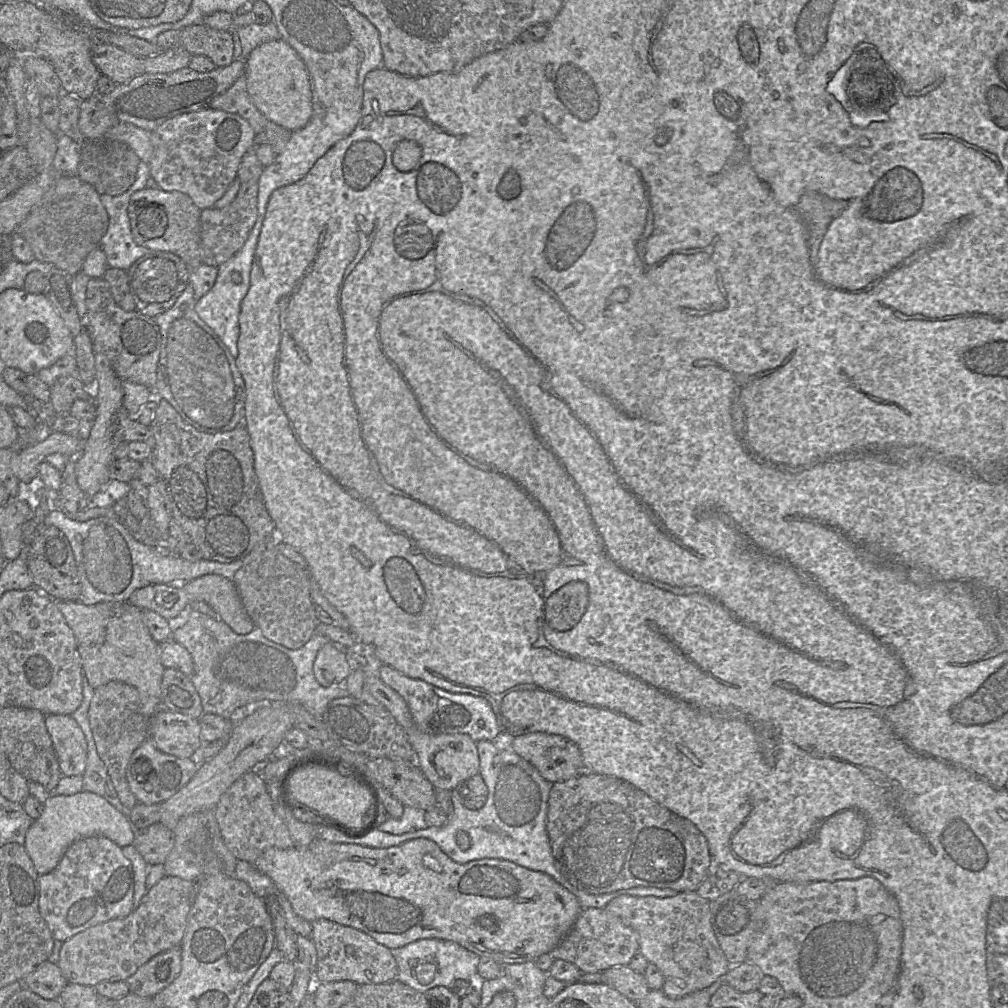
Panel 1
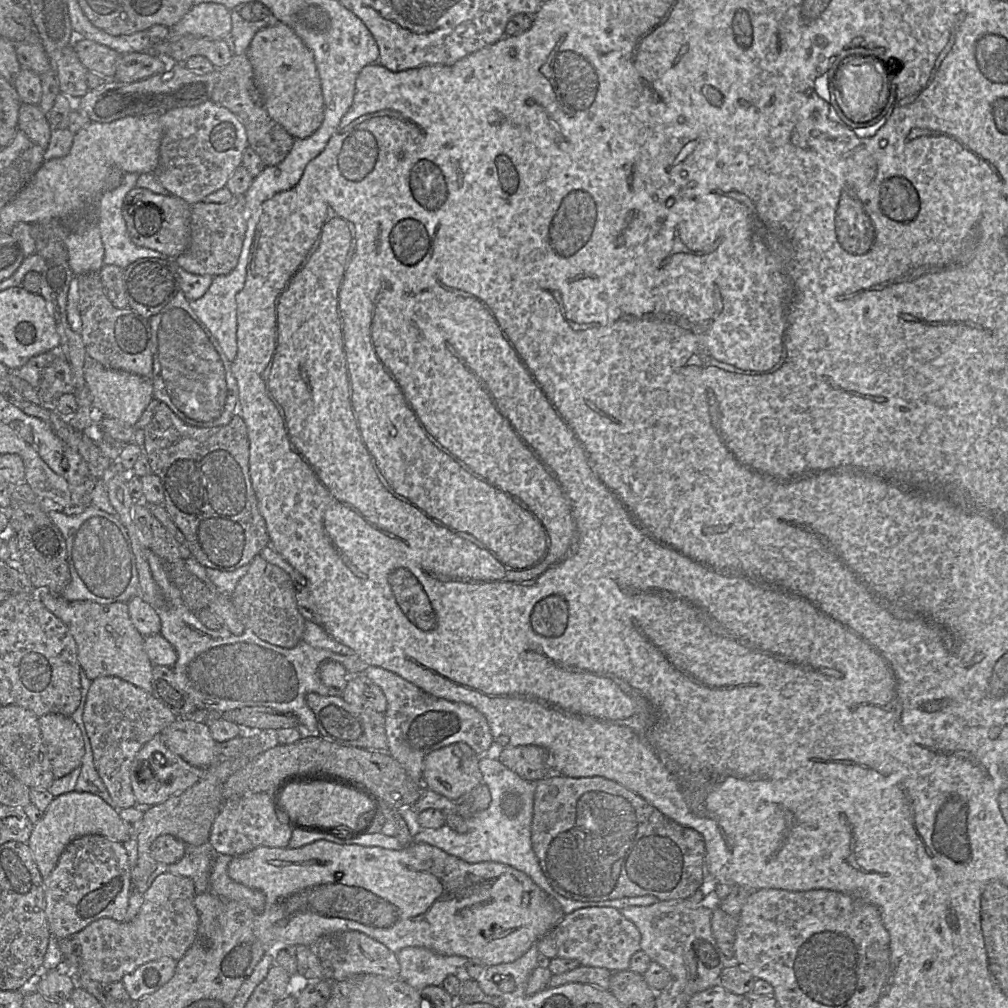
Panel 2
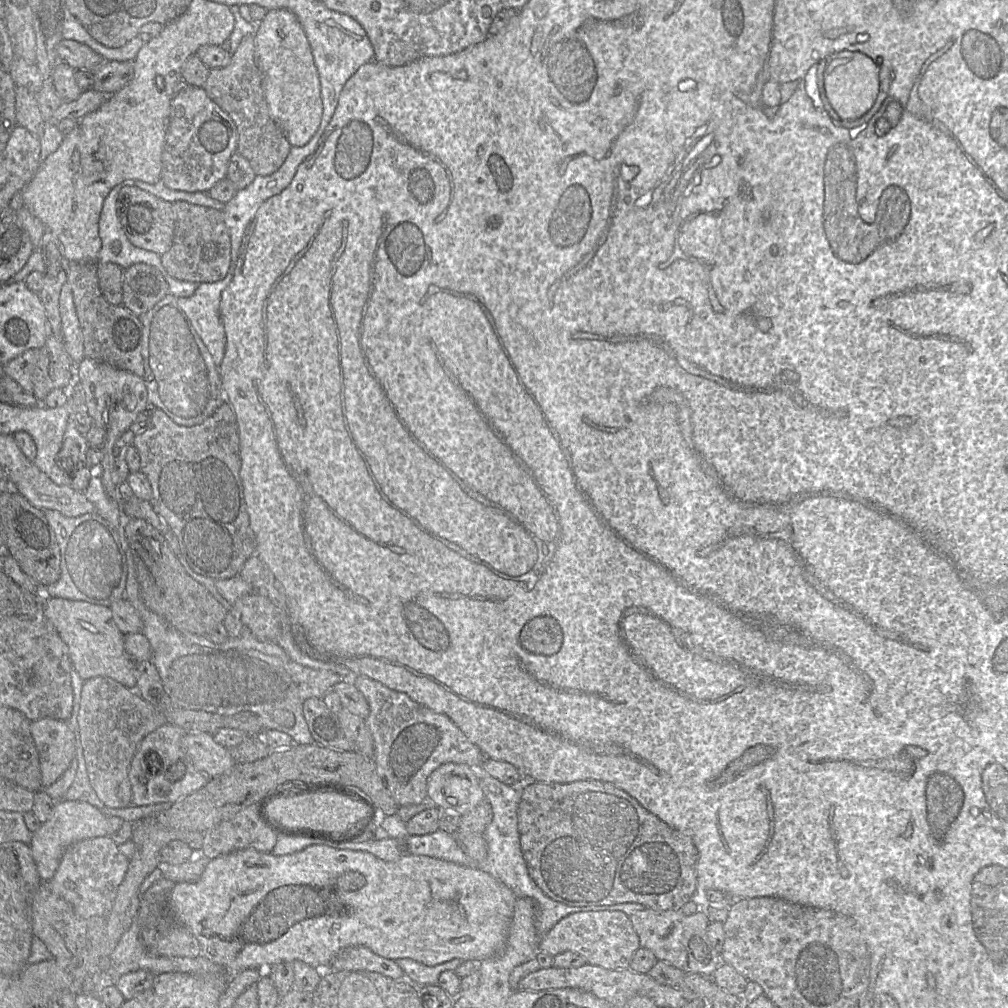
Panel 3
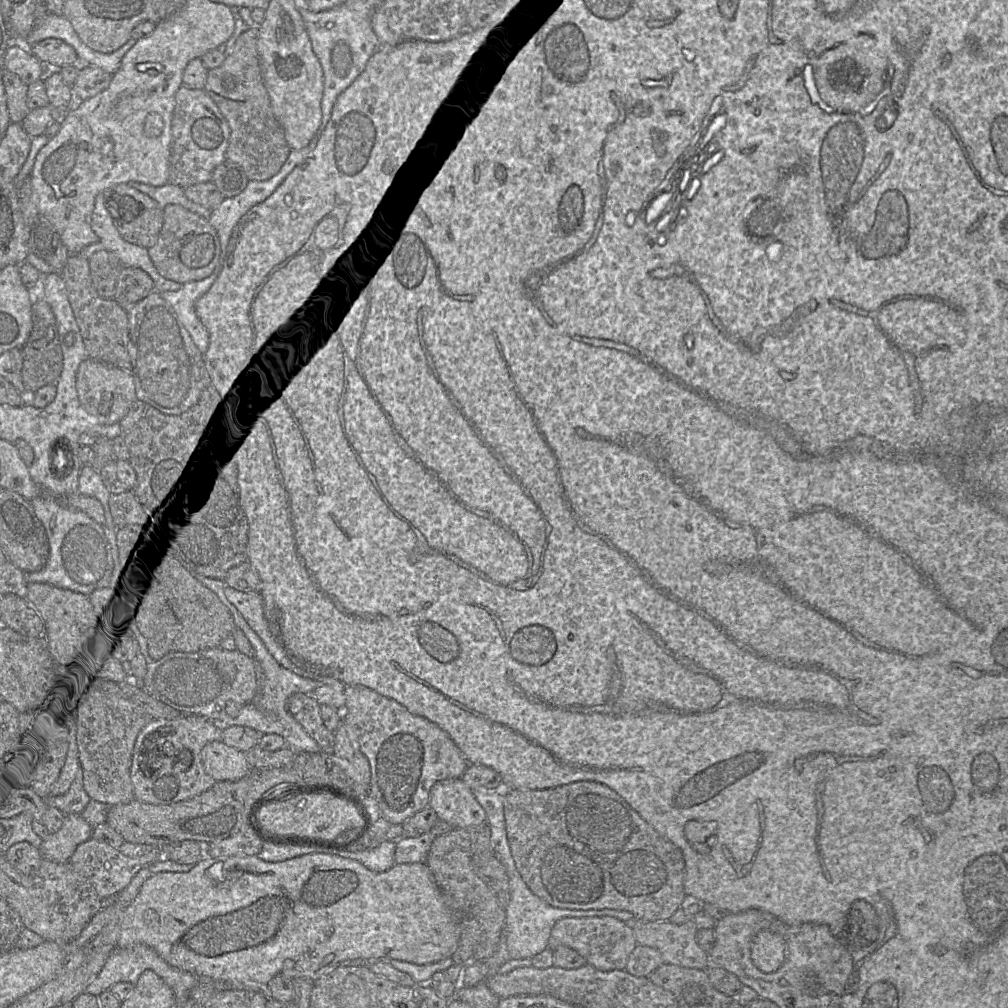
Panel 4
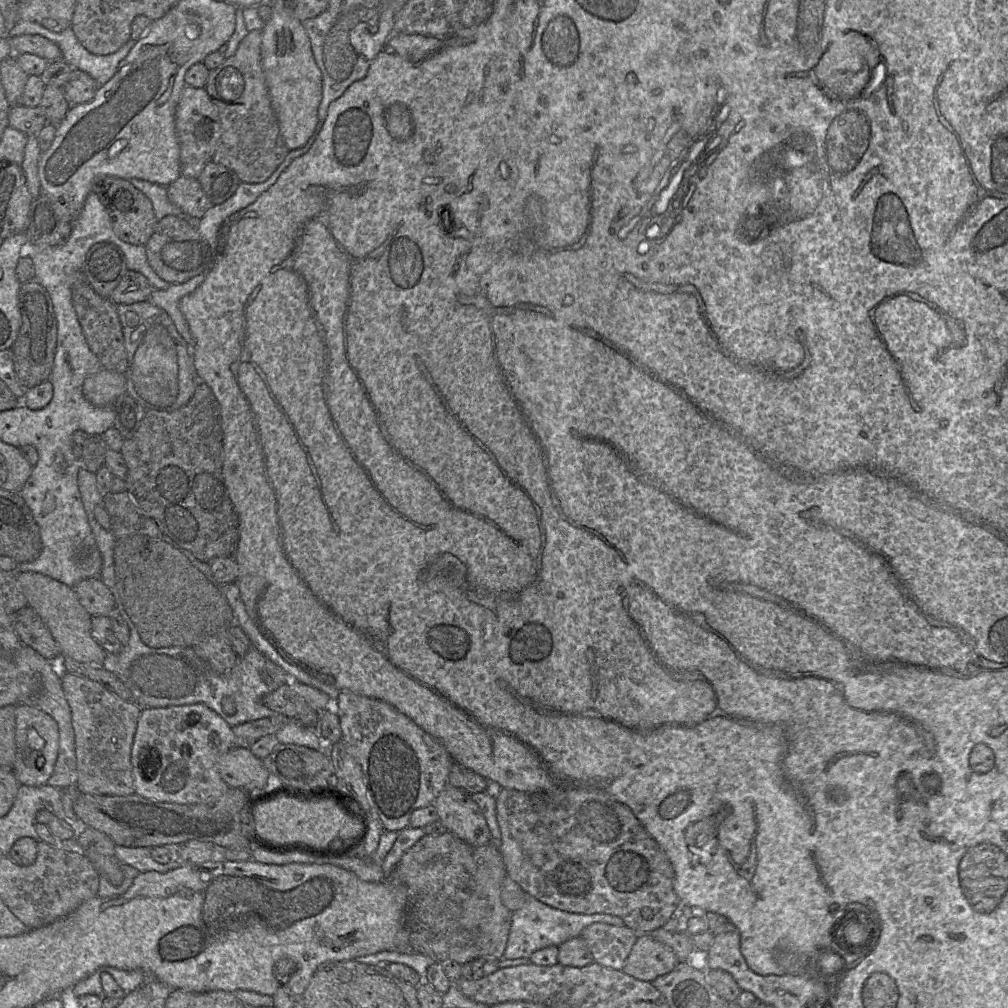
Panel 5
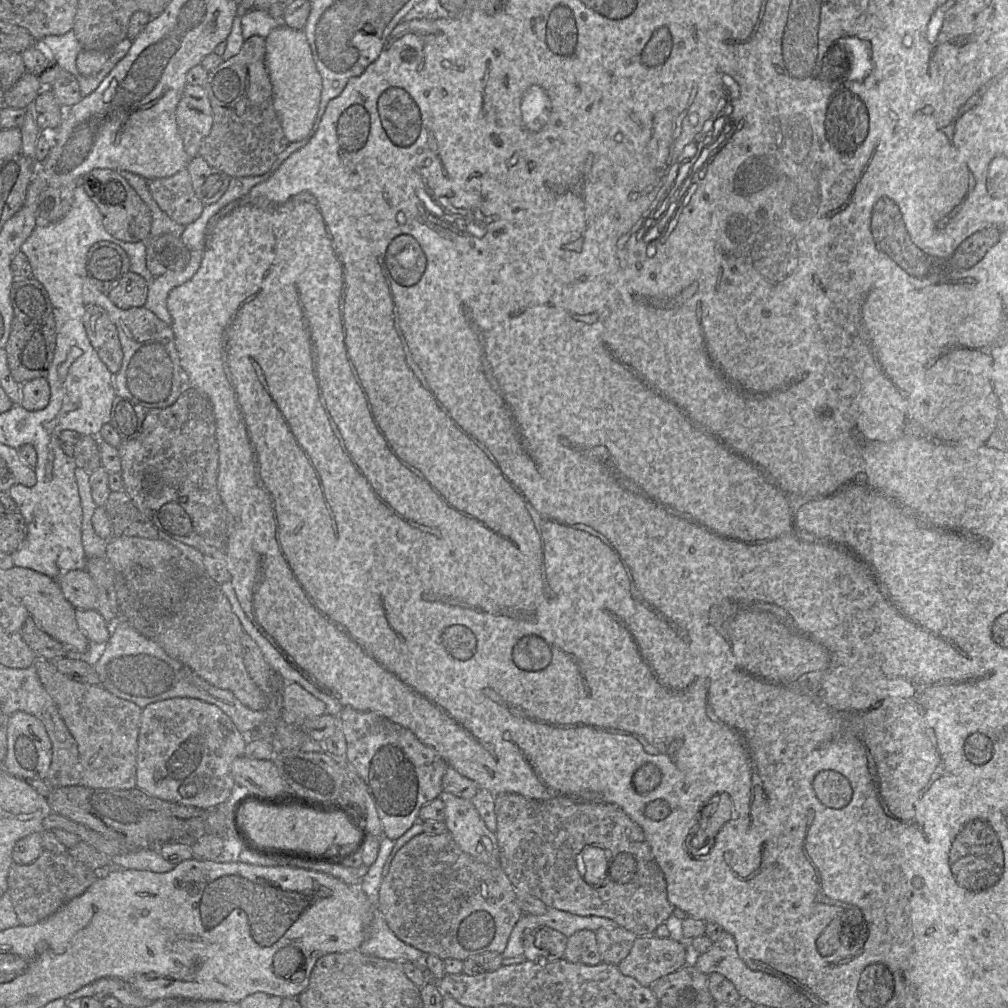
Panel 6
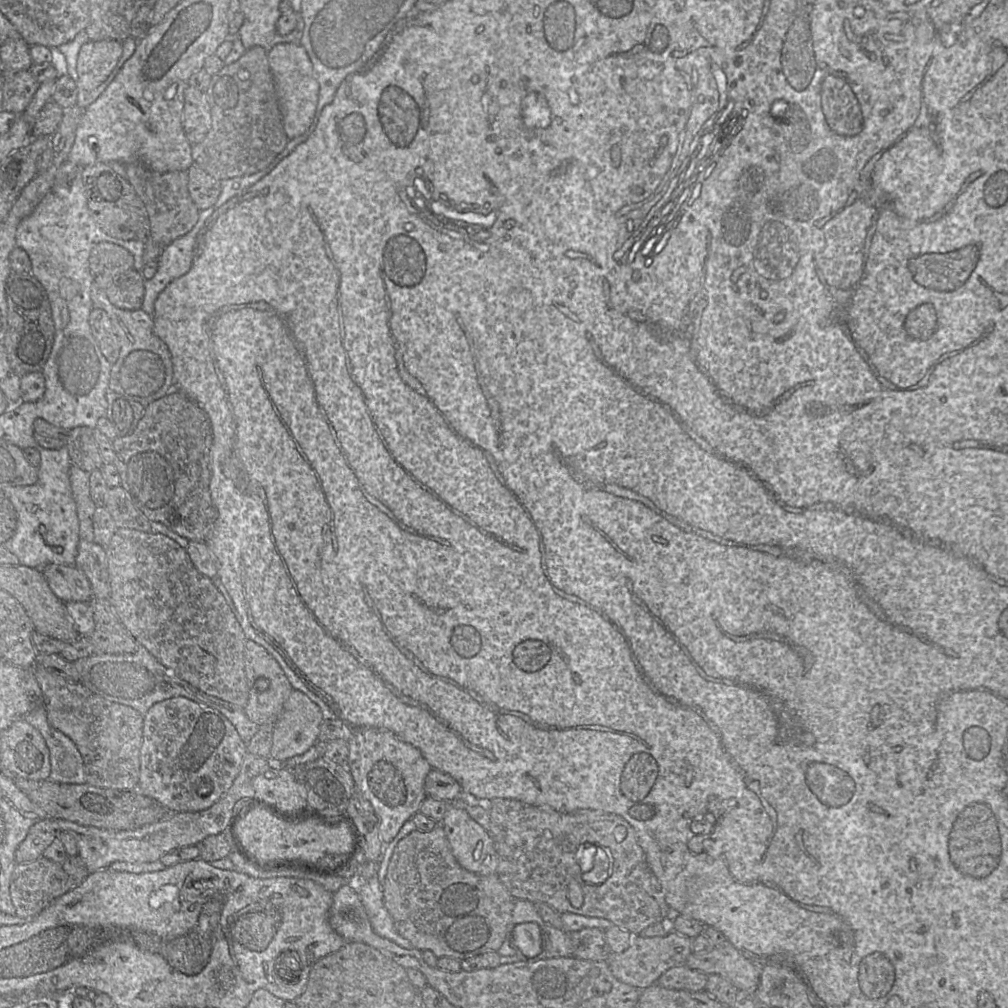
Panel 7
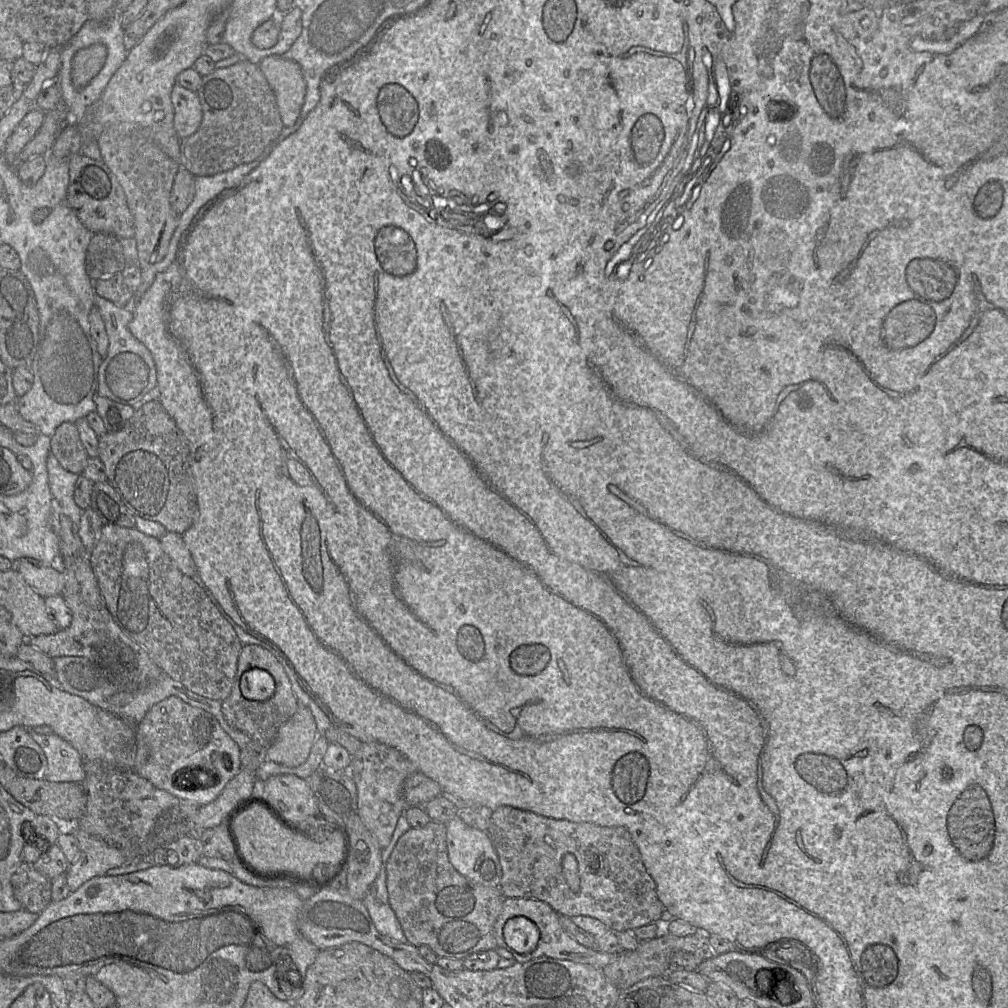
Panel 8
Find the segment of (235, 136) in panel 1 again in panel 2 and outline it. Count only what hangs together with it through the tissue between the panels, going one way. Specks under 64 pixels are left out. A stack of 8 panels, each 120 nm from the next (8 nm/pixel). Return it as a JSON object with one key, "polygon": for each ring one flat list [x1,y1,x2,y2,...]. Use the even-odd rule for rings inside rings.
{"polygon":[[210,100,196,106,168,110,160,116,159,160,154,172,156,180,170,195,183,199,190,206,203,202,204,197,225,187,229,177,241,165,247,146,246,131,239,119]]}

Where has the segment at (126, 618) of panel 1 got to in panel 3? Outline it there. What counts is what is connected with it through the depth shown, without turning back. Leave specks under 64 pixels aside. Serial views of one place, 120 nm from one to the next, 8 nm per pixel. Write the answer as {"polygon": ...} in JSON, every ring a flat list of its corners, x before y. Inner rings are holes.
{"polygon":[[45,597,41,612,48,619,68,648,72,668,84,680,96,676,111,678,128,689,135,689,135,662,124,647,124,635,117,627,109,606,86,600]]}

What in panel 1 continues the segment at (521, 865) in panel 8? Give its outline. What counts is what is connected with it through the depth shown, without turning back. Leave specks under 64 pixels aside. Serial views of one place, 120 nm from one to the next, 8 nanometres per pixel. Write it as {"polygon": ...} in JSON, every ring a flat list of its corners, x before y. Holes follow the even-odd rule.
{"polygon":[[584,773,553,783,546,829,561,874,591,895,640,886,693,892,712,874,708,842,691,821,613,776]]}

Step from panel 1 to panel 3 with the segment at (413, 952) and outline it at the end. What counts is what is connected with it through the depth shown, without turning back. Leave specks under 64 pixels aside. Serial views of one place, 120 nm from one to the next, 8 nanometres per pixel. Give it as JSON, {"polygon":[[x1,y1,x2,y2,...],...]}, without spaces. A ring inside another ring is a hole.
{"polygon":[[409,958,395,960,403,970,405,978,417,986,437,985,440,974,444,971,455,971,462,963,461,959,430,967]]}

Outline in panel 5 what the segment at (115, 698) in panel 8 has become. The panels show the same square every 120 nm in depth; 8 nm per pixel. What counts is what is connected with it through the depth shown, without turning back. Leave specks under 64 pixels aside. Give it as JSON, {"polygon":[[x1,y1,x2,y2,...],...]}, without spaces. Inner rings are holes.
{"polygon":[[116,597,116,608,129,626,130,638,117,655,107,653,103,666,117,675,130,690,133,702,142,709,201,703,216,712,231,727,277,714,263,704,262,698,290,682,291,676,267,657,265,668,260,675,252,663,252,647,238,659,228,673,218,674,206,661,198,657,192,648,147,646,141,640,134,622,127,616,119,597],[225,696,231,697,236,704,234,715,226,714,222,708,222,699]]}

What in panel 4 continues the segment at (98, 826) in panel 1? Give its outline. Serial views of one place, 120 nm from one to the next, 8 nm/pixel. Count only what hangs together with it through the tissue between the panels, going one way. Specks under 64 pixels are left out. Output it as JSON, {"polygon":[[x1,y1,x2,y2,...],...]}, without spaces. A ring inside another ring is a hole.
{"polygon":[[66,815,59,831,43,840,40,853,53,862,69,862,77,846,92,837,92,831,93,827,81,815]]}

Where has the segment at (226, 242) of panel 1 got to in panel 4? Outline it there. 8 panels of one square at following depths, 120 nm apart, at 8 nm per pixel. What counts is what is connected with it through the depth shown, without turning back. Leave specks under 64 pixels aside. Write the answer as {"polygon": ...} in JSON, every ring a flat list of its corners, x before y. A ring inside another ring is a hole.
{"polygon":[[169,204,164,207,162,230,157,242,148,253,152,263,165,279,185,284,209,277,220,263,222,248,216,230,209,221,180,205]]}

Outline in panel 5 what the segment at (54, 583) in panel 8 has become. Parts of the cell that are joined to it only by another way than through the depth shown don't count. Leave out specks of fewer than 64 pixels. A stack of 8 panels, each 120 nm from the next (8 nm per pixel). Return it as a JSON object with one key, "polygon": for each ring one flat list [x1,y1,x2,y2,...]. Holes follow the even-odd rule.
{"polygon":[[88,578,72,587,81,605,91,616,109,616,116,608,111,589,98,578]]}

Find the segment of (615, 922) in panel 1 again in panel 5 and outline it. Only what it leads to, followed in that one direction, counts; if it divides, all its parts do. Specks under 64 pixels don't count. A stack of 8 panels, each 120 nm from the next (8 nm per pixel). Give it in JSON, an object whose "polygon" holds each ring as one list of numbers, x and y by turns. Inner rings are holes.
{"polygon":[[596,922,586,927,581,935,587,942,594,962,608,968,622,970,638,938,627,926]]}

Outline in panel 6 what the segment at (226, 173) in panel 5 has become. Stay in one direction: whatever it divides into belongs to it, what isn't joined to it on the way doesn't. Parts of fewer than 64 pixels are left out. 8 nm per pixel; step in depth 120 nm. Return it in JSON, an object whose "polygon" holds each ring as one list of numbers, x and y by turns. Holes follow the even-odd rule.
{"polygon":[[199,156,190,159,186,169,191,178,193,190,204,207,219,201,231,181,230,176,211,167]]}

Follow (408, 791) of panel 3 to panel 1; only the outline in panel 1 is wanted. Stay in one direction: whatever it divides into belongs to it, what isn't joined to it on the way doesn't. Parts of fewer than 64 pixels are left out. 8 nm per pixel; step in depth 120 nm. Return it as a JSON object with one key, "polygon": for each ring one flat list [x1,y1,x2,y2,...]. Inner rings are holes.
{"polygon":[[385,664,378,668,378,677,403,697,414,723,424,733,431,735,464,733,478,742,492,741,500,732,496,715,485,698,446,691,424,680,406,676]]}

